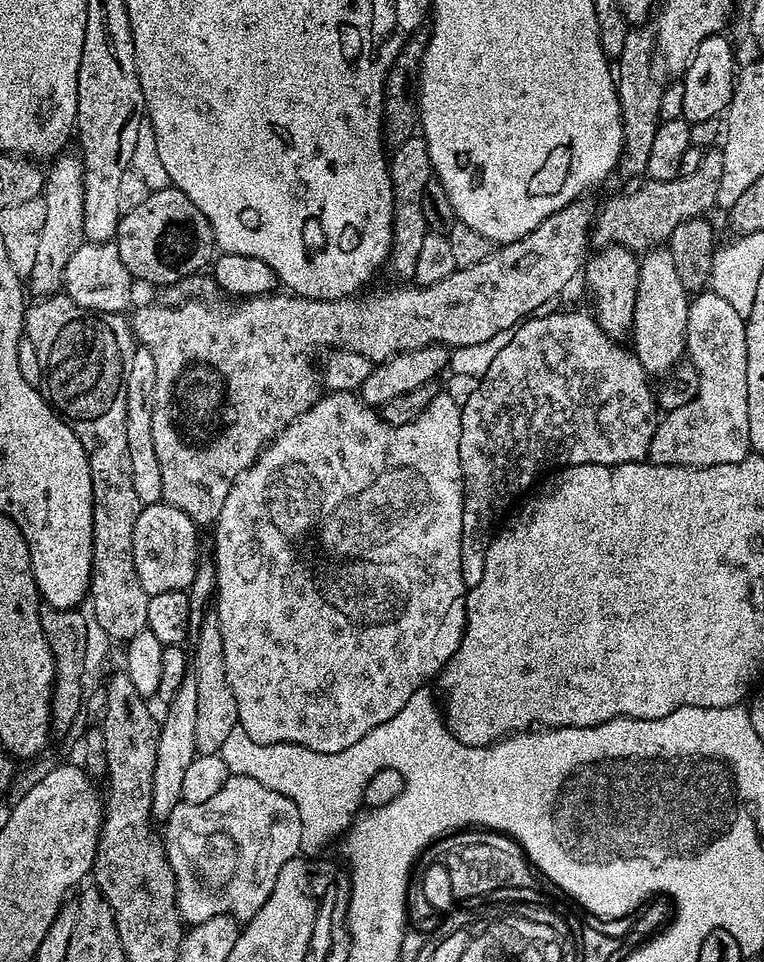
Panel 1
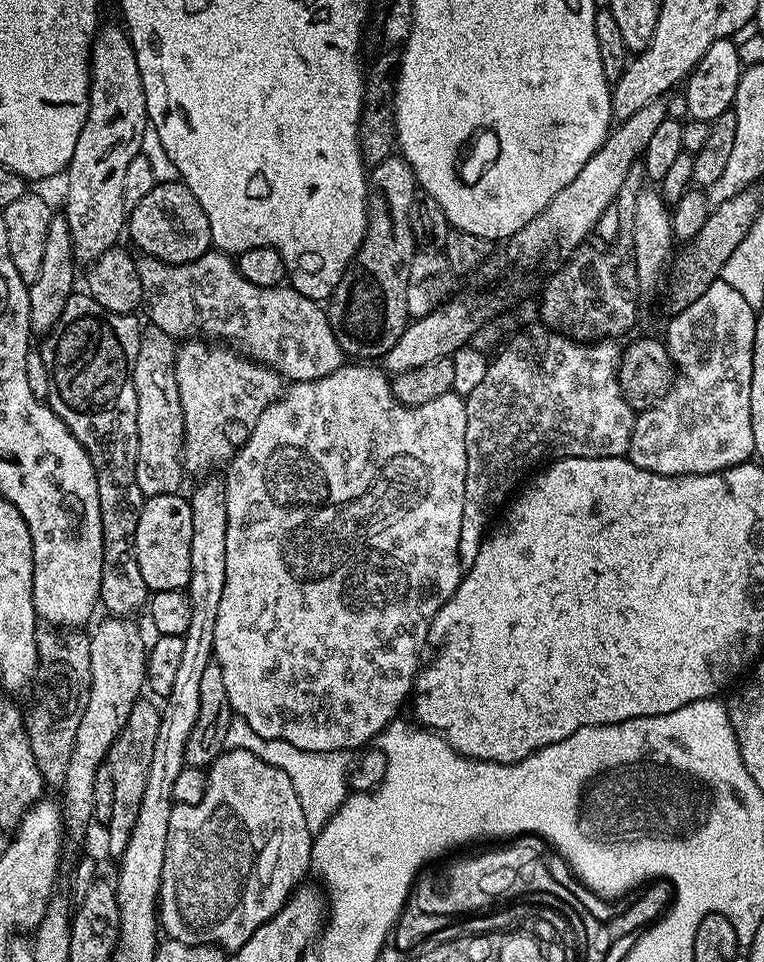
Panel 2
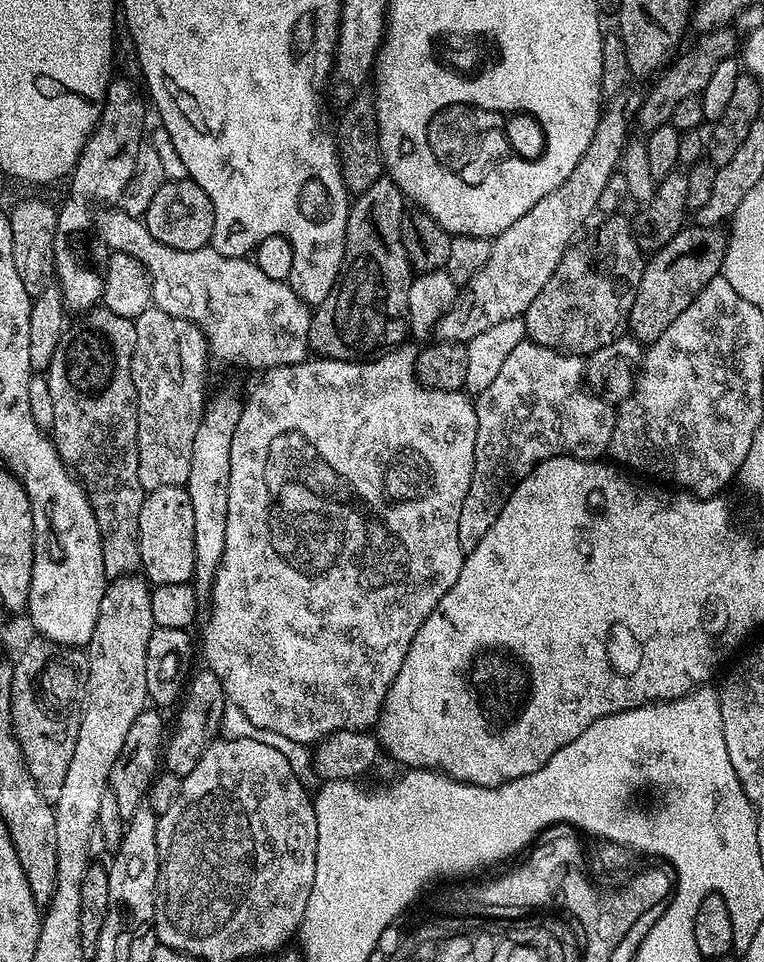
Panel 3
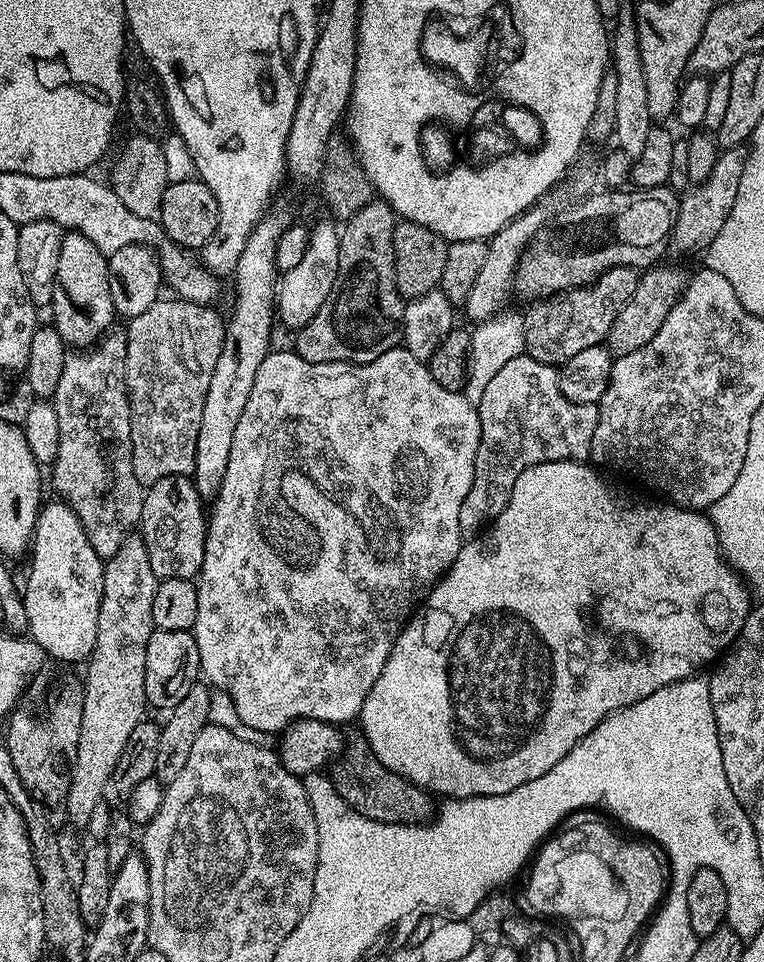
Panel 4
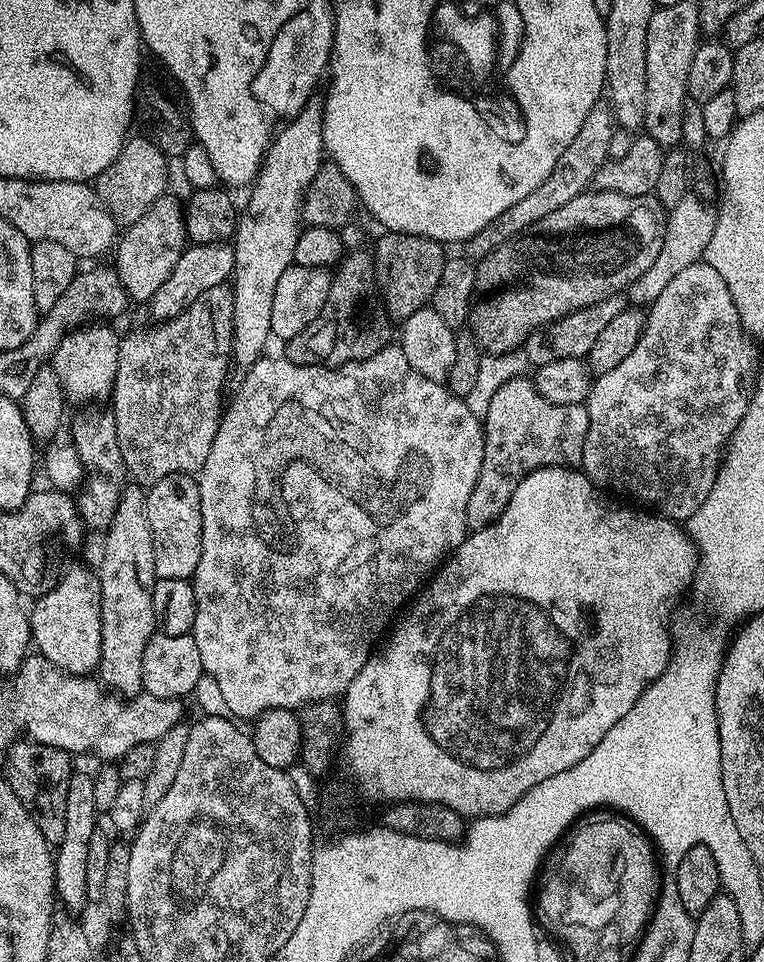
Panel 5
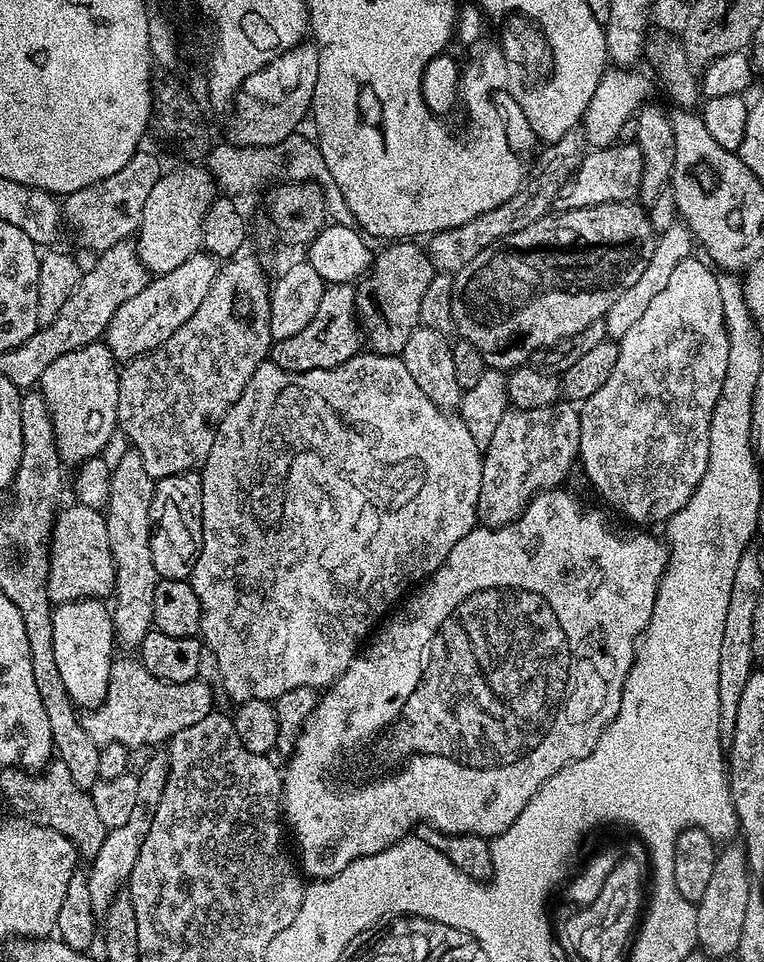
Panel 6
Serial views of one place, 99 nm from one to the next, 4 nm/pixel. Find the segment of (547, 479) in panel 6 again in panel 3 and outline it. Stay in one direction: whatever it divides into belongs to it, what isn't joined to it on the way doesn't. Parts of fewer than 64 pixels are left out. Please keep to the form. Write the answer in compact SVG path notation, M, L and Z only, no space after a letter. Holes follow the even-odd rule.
M525 339L507 355L494 382L475 397L478 434L474 470L470 490L466 490L466 502L462 502L462 515L458 517L458 542L465 554L472 552L474 546L482 542L486 530L494 526L502 506L508 501L508 495L522 478L529 476L542 462L555 456L565 456L568 448L572 448L572 444L568 444L568 392L576 388L577 382L585 383L584 366L585 361L579 356L556 352Z

